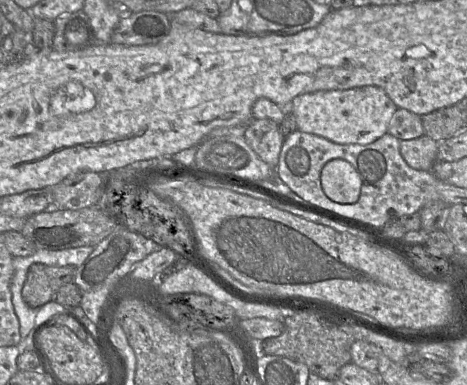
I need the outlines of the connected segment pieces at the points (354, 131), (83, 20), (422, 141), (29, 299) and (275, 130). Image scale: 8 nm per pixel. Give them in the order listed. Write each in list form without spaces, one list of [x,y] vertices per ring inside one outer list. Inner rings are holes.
[[[377,86],[347,90],[328,90],[296,96],[287,110],[295,117],[297,130],[326,138],[337,144],[370,144],[388,133],[390,121],[398,107]]]
[[[77,11],[55,19],[53,49],[58,52],[80,51],[98,44],[87,14]]]
[[[427,135],[400,141],[400,153],[413,169],[429,171],[438,161],[438,142]]]
[[[32,264],[21,291],[22,299],[30,308],[42,307],[54,299],[63,285],[74,281],[75,272],[73,266]]]
[[[251,119],[245,127],[244,138],[248,145],[275,170],[284,141],[280,125],[269,119]]]

